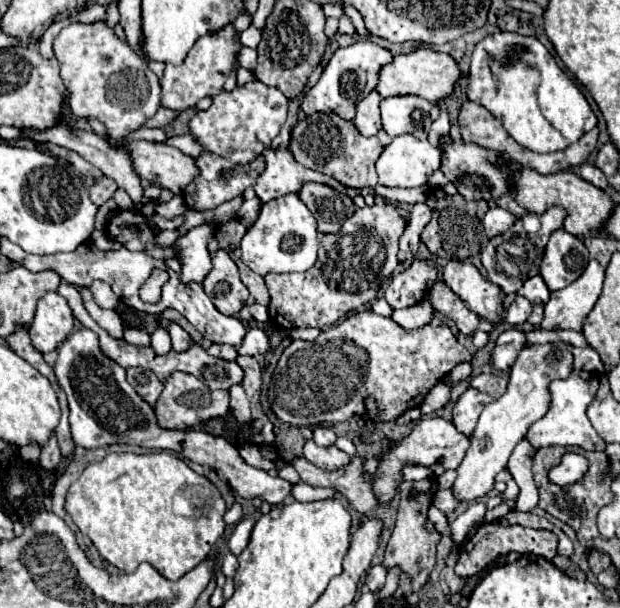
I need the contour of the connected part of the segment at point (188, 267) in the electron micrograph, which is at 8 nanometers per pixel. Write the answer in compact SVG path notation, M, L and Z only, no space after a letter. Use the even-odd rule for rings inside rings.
M201 224L179 236L179 240L173 244L181 262L181 280L185 284L203 282L211 272L211 258L207 252L207 244L211 242L211 238L213 228L209 224Z

